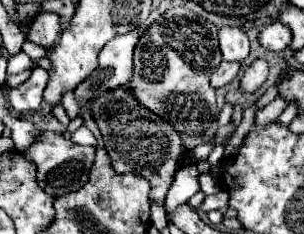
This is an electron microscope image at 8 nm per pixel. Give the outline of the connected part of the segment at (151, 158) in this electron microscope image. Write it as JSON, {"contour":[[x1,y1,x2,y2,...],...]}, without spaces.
{"contour":[[120,85,112,91,104,91,92,99,88,107,102,133,112,169,116,173,138,173,144,177,150,183,150,203,164,207,164,197,174,181,176,171,180,169,180,157,184,155,186,147,178,131,156,113,142,107,130,91,130,85]]}

